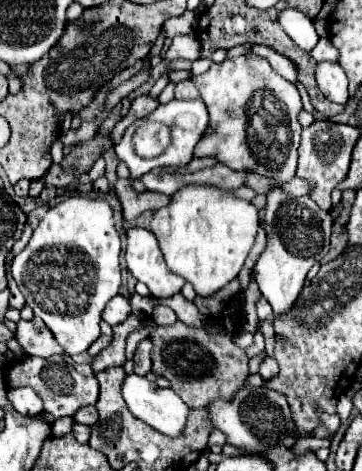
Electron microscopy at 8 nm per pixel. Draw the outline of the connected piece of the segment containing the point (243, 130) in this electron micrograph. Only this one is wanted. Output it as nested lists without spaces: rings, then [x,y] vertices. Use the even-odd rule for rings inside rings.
[[[244,54],[236,58],[228,58],[220,64],[214,64],[202,76],[192,78],[200,90],[200,96],[210,114],[210,132],[196,144],[196,156],[212,156],[220,164],[226,164],[234,170],[256,172],[280,182],[288,182],[296,176],[296,160],[298,160],[298,144],[302,126],[298,122],[298,114],[302,112],[302,100],[296,86],[284,80],[266,58],[258,54]]]

